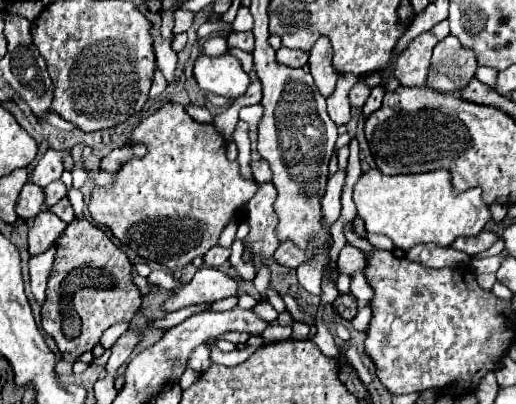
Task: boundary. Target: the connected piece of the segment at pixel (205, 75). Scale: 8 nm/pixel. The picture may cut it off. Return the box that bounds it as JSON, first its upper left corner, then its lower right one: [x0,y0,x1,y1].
[194,53,250,99]

